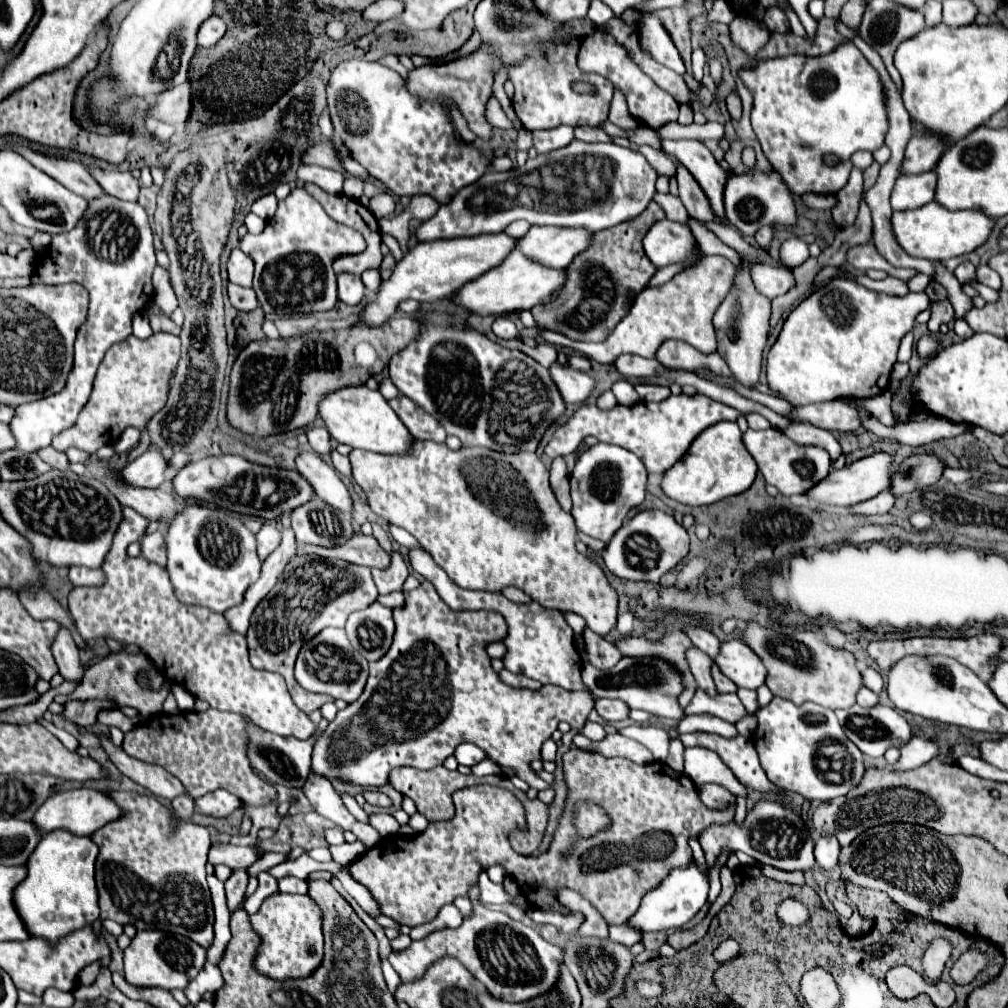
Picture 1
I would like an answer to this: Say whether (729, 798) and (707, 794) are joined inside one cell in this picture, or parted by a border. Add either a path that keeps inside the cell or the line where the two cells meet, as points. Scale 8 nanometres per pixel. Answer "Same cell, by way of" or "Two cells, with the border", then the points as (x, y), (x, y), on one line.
Same cell, by way of (718, 795)

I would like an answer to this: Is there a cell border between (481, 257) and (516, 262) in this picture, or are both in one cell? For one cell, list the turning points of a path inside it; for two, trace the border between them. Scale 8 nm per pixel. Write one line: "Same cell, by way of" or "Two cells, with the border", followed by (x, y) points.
Two cells, with the border (453, 297), (469, 281), (474, 281), (481, 277), (483, 273), (487, 273), (487, 271), (502, 265), (503, 261), (518, 248)

